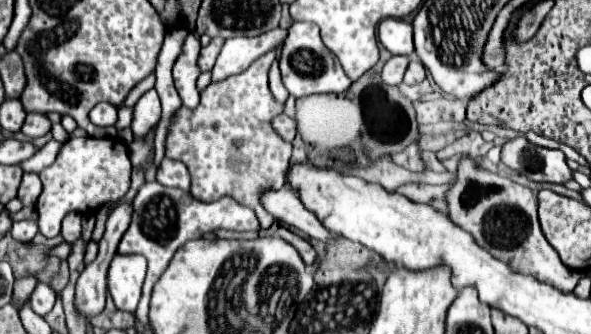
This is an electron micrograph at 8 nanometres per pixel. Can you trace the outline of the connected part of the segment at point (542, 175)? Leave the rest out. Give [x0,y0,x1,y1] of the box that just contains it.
[502,137,574,185]

